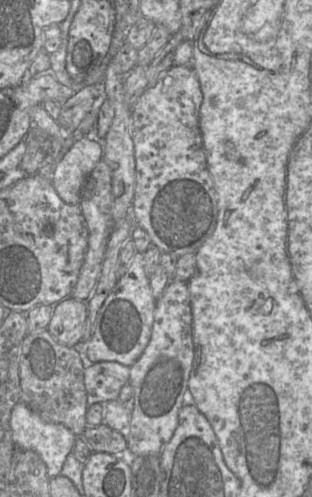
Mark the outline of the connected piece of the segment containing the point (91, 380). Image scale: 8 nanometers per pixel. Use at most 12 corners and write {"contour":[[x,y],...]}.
{"contour":[[116,361],[84,368],[87,405],[118,399],[130,367]]}

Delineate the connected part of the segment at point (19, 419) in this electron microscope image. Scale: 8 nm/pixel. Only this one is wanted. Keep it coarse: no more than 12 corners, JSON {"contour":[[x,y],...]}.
{"contour":[[23,401],[10,416],[15,448],[36,452],[61,474],[77,436]]}

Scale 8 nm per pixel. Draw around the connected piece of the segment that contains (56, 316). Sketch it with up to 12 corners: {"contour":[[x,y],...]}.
{"contour":[[67,297],[53,306],[47,330],[82,352],[87,301]]}

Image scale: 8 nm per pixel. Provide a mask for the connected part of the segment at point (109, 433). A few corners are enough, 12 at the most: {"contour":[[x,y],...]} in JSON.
{"contour":[[104,423],[81,437],[93,452],[128,456],[125,436]]}

